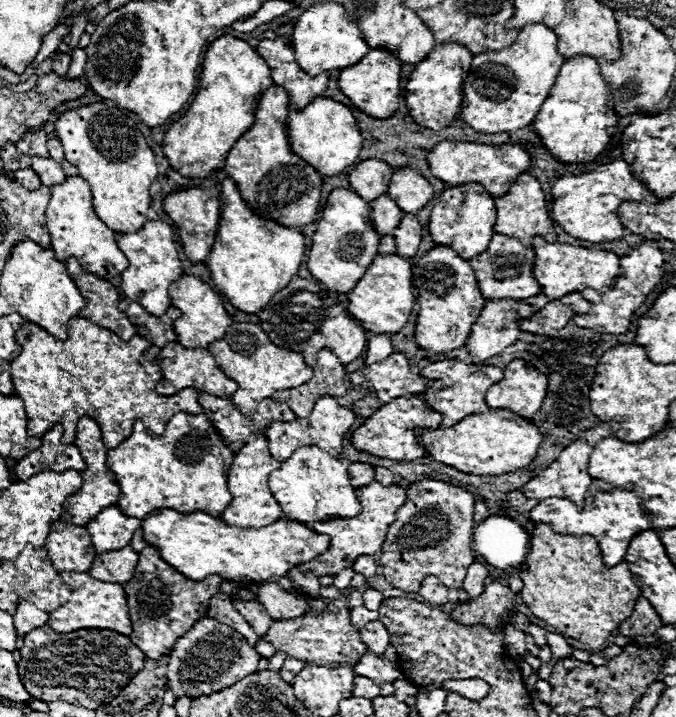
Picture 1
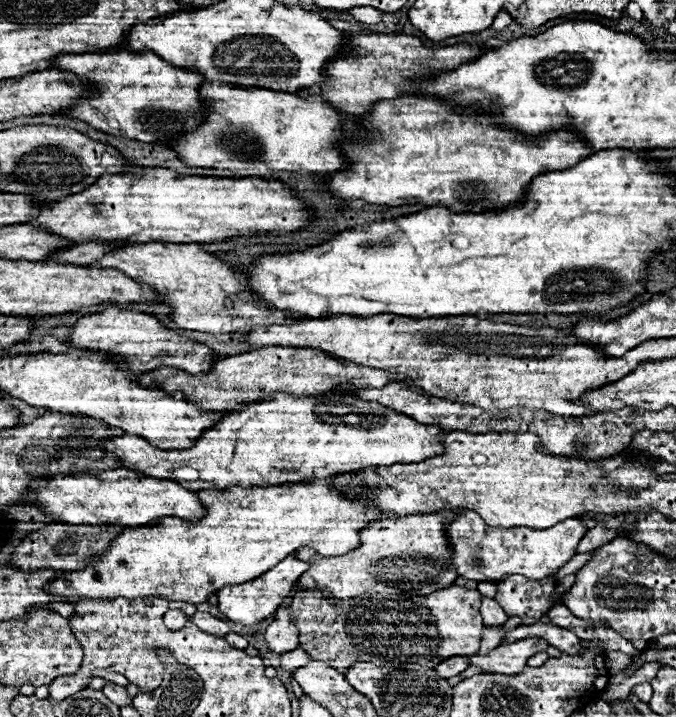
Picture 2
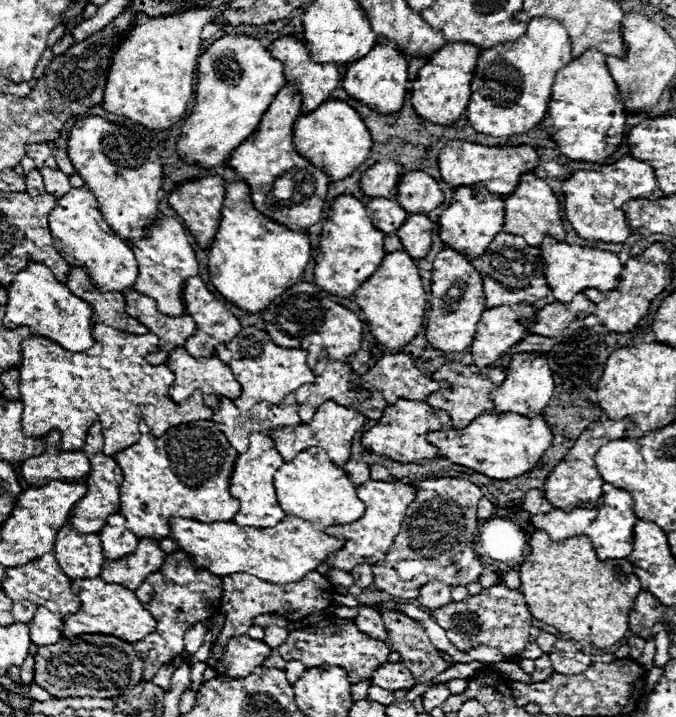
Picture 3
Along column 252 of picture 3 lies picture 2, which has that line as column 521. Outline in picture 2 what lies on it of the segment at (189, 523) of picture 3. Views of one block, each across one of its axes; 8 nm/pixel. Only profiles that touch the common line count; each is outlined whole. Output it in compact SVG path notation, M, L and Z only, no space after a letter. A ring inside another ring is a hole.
M462 510L448 528L448 540L454 552L454 568L462 578L476 582L500 582L506 576L520 574L528 580L554 576L574 554L588 528L578 518L566 518L546 530L530 528L490 528L476 512Z

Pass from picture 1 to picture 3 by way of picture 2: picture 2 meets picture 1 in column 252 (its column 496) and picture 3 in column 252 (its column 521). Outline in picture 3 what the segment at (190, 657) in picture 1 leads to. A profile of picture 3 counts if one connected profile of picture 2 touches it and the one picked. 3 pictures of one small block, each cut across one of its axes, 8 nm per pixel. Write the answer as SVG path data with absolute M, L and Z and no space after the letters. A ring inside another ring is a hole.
M246 634L244 636L232 636L220 656L220 662L216 664L216 676L222 678L244 678L254 672L254 668L262 666L262 662L268 658L270 648L264 642L252 640Z

